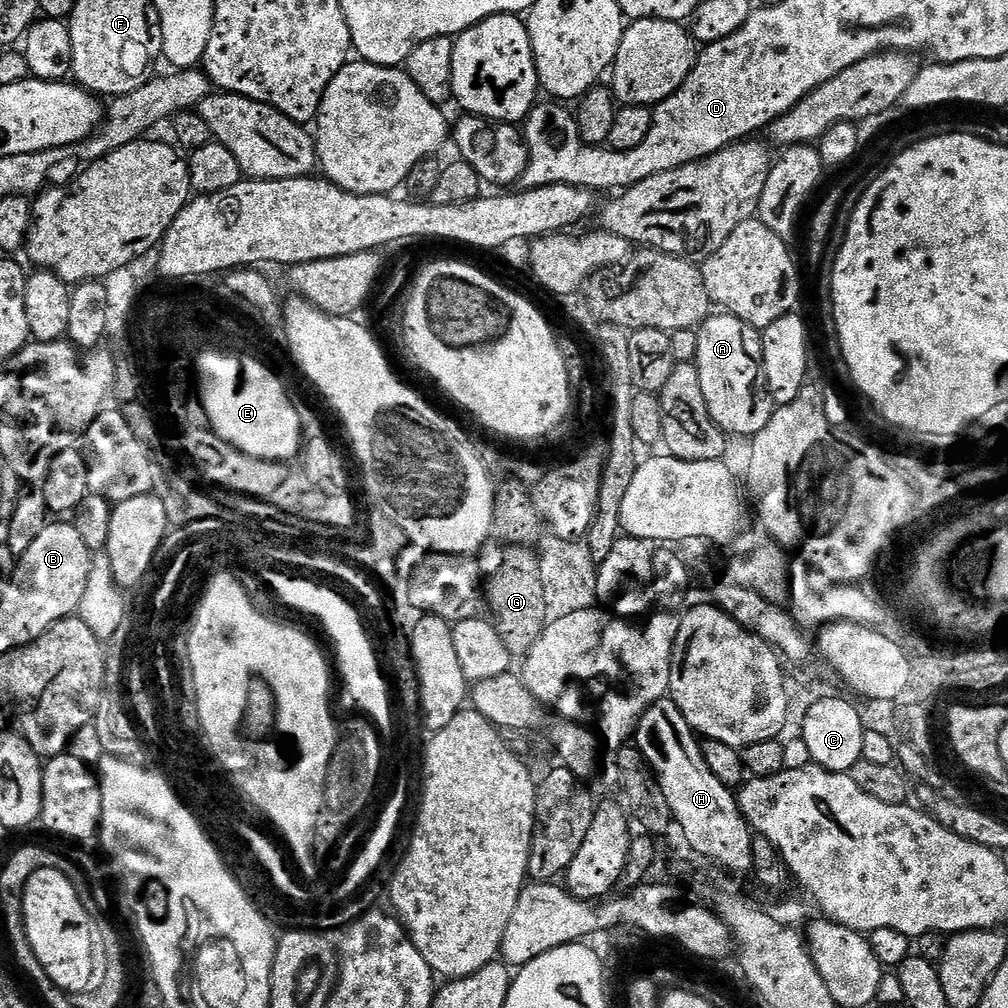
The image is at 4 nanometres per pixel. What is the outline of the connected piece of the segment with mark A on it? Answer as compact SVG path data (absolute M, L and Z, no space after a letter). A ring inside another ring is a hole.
M712 314L708 319L703 320L699 328L695 329L696 334L696 358L695 366L698 370L698 379L702 382L702 394L706 398L706 406L710 410L710 418L714 421L729 437L735 438L735 436L745 436L745 438L751 438L756 435L757 432L762 430L764 421L766 419L765 413L756 412L756 384L758 388L758 381L762 376L762 365L758 359L758 340L749 329L743 324L743 322L737 318L737 316L729 316L727 314Z

